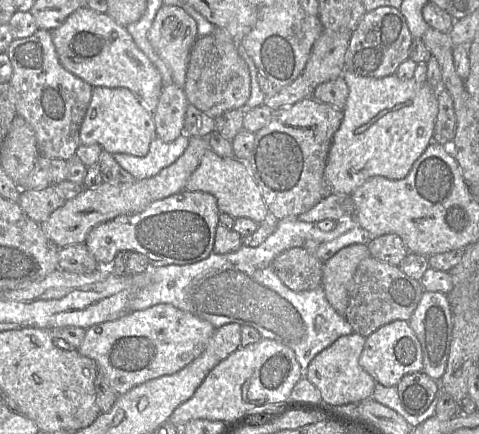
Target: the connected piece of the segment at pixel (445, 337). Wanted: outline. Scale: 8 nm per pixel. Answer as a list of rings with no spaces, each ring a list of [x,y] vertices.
[[[424,291],[421,300],[408,321],[422,348],[423,370],[436,381],[443,376],[452,338],[452,308],[447,295],[441,292]]]

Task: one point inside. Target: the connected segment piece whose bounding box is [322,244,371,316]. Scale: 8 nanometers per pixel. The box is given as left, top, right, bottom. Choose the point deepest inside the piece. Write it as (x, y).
(338, 271)

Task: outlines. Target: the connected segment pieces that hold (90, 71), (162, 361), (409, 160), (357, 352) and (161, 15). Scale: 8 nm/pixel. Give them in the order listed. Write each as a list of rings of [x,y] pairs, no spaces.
[[[88,6],[73,12],[64,23],[52,32],[61,65],[92,87],[127,88],[154,114],[163,88],[162,76],[151,60],[138,48],[127,28],[116,23],[108,13],[99,13]]]
[[[157,304],[88,328],[77,350],[97,363],[108,384],[121,395],[148,380],[183,369],[202,354],[215,330],[210,322],[172,304]]]
[[[344,70],[342,77],[349,88],[349,94],[343,109],[343,120],[333,136],[324,171],[330,192],[352,195],[358,187],[374,176],[391,180],[405,178],[415,161],[433,142],[439,89],[435,89],[427,82],[419,83],[413,78],[402,80],[395,74],[373,78]]]
[[[354,332],[341,336],[311,360],[304,377],[319,391],[326,405],[359,403],[372,397],[376,381],[359,365],[365,340]]]
[[[163,4],[149,30],[152,48],[168,65],[173,83],[179,87],[184,88],[189,54],[198,37],[194,18],[176,5]]]

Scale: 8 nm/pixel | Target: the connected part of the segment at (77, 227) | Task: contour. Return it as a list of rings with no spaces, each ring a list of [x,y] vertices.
[[[189,137],[189,145],[184,153],[170,166],[157,175],[136,180],[133,184],[114,184],[103,182],[95,188],[85,188],[76,197],[56,209],[40,227],[44,234],[58,247],[83,244],[90,231],[97,225],[118,216],[142,212],[154,201],[186,190],[188,180],[198,168],[204,153],[210,149],[206,137]]]

